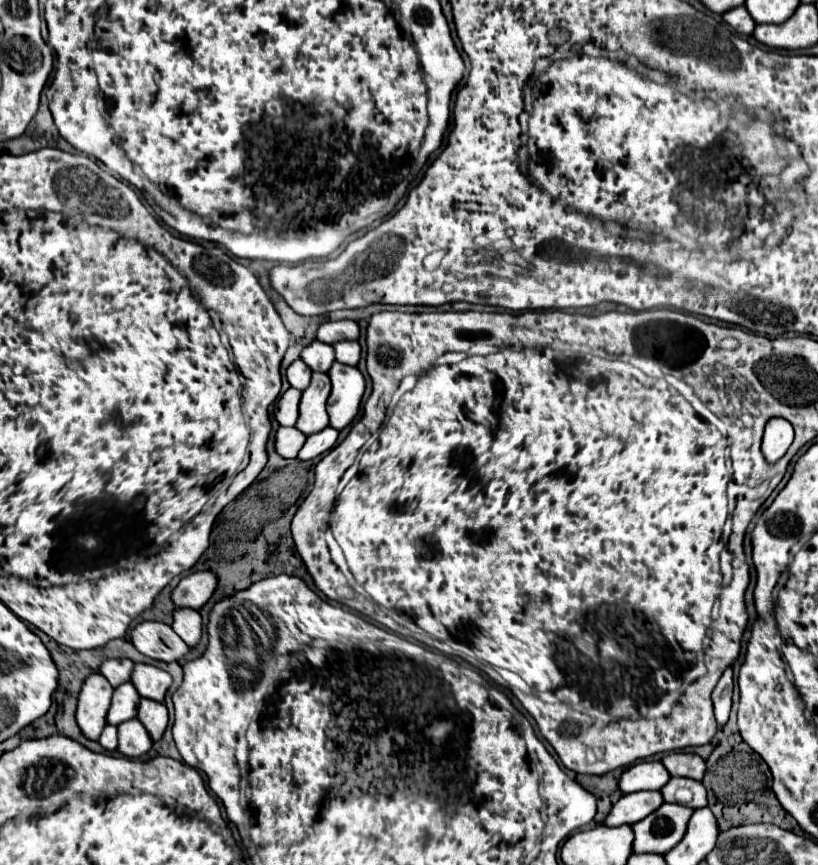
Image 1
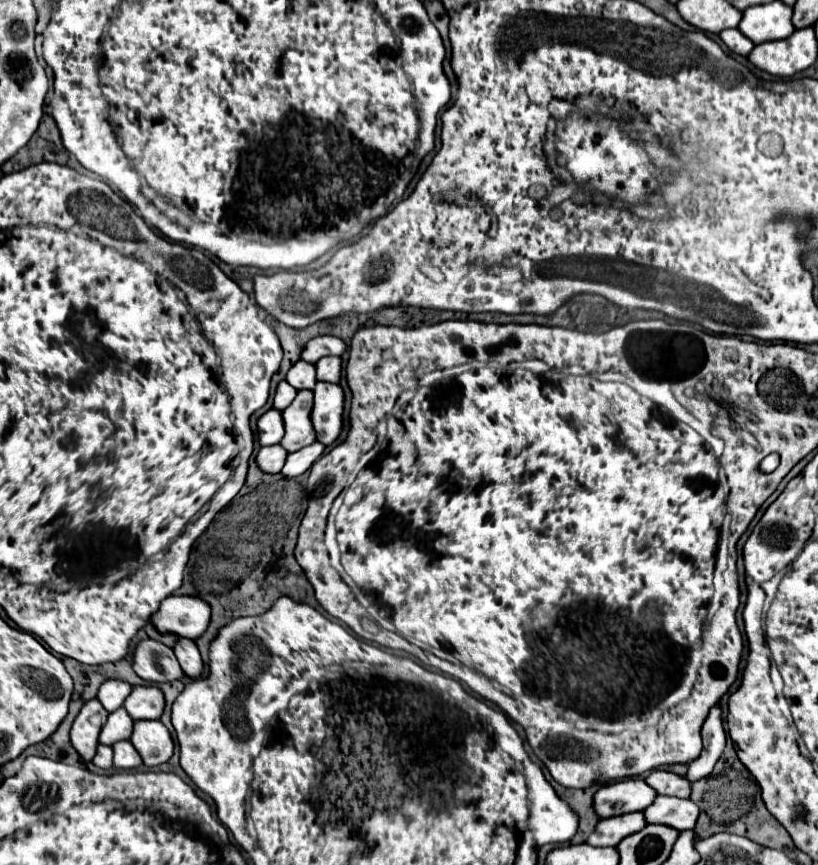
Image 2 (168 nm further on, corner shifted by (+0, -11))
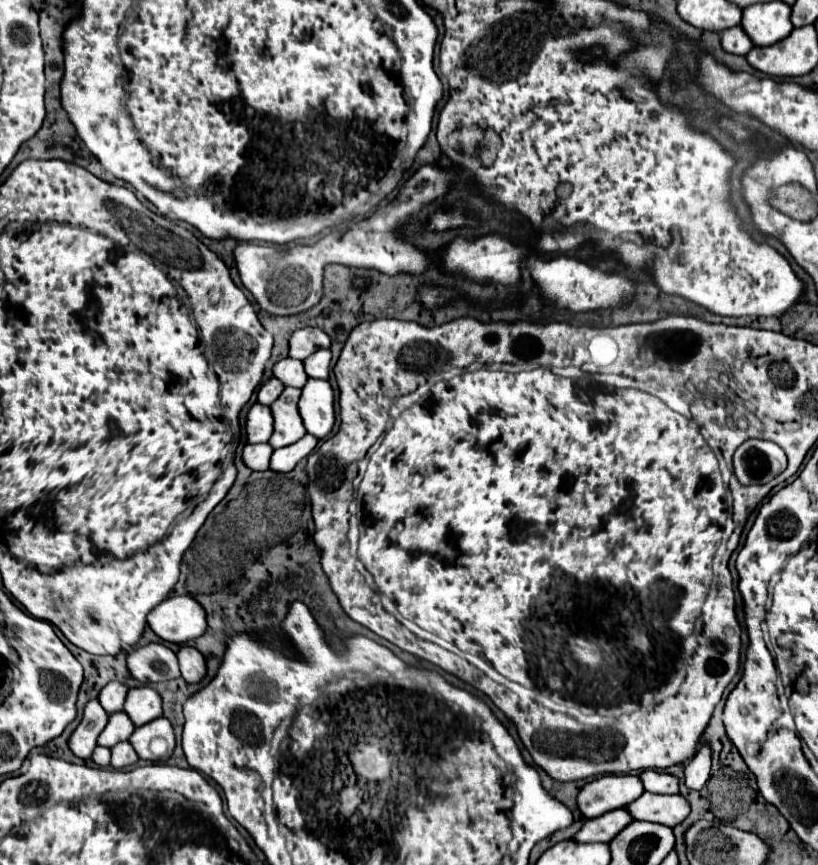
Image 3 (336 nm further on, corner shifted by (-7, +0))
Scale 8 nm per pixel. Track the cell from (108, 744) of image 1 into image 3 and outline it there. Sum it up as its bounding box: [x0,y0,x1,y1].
[92,746,110,768]

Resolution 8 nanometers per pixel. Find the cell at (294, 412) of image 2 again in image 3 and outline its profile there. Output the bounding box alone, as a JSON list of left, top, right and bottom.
[268,388,306,448]

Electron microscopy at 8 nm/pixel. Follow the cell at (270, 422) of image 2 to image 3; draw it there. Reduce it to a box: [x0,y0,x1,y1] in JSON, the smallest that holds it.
[246,404,272,444]

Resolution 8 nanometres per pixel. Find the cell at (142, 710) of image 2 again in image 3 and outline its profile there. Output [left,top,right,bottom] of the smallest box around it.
[124,686,162,728]

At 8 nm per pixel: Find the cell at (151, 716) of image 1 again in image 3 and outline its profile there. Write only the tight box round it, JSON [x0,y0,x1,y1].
[128,716,174,762]

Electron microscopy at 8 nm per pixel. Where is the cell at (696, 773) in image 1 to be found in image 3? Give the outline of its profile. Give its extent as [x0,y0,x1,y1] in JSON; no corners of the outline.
[640,770,678,794]

